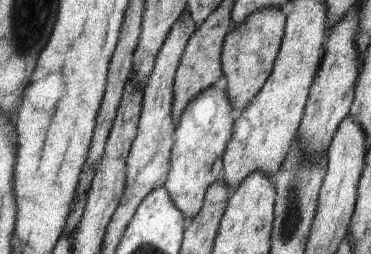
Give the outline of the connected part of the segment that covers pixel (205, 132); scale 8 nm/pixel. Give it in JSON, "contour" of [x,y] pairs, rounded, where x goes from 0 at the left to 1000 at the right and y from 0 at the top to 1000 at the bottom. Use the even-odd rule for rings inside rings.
{"contour":[[[588,331],[544,358],[493,433],[488,484],[472,520],[461,665],[445,736],[472,807],[493,831],[501,870],[534,843],[544,815],[547,760],[601,697],[598,606],[606,602],[612,559],[628,524],[625,433],[628,413],[617,382]]]}

